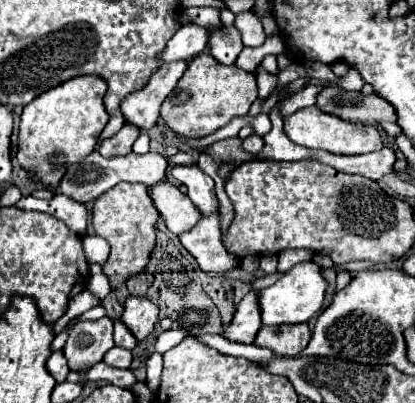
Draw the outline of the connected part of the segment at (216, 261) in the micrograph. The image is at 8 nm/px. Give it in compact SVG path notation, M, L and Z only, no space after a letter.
M213 213L213 217L203 217L191 231L185 231L179 239L205 273L225 273L239 267L239 261L233 259L221 243L219 213Z

